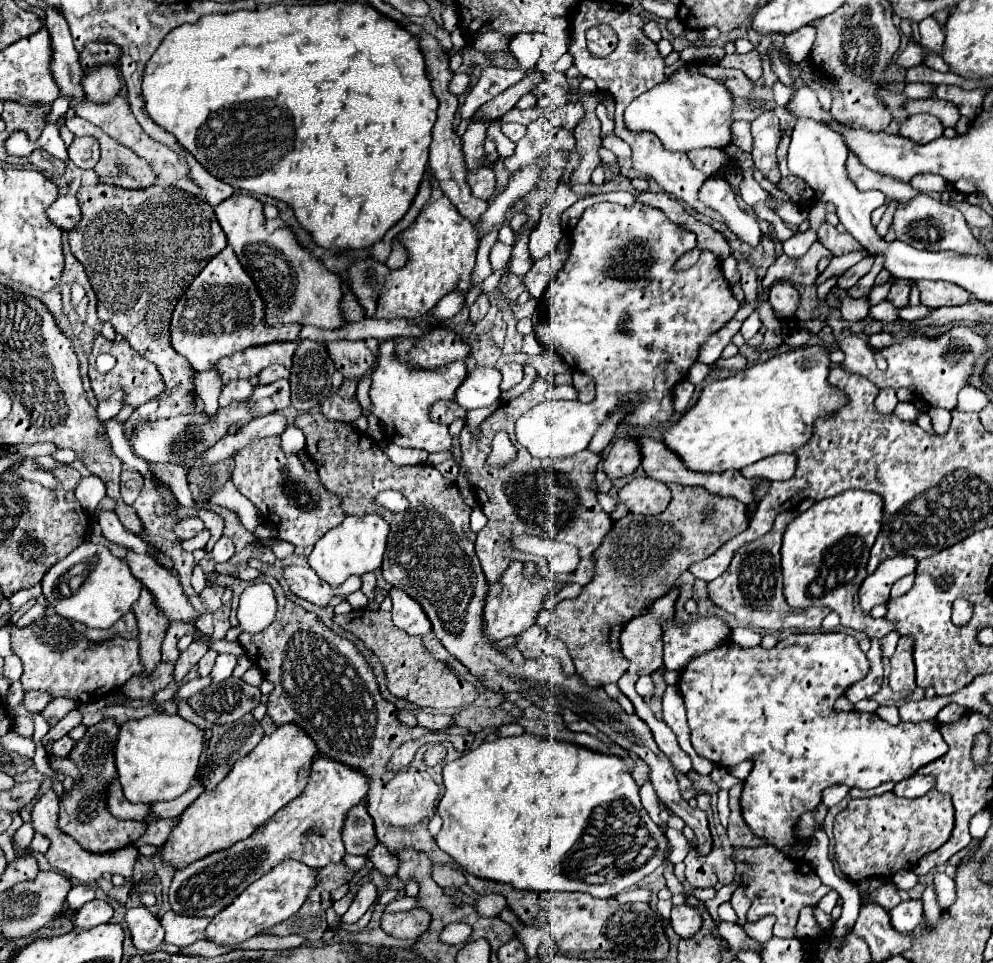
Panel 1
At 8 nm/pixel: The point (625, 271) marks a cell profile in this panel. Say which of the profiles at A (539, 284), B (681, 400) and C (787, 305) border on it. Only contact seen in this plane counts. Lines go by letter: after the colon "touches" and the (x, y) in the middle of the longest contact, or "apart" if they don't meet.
A: touches (566, 260)
B: touches (673, 393)
C: apart

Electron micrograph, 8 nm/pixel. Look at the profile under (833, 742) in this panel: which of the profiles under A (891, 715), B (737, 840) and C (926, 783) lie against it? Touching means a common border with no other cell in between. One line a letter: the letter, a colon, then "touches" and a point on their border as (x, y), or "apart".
A: touches (886, 720)
B: touches (746, 821)
C: touches (904, 779)

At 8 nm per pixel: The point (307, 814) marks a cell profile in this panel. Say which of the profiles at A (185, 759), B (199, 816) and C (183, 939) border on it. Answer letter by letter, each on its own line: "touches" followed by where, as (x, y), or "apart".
A: apart
B: touches (258, 826)
C: touches (187, 915)

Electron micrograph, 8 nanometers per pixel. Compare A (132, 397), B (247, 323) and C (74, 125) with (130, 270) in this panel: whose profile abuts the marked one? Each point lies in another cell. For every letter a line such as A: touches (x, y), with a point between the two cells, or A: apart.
A: touches (154, 365)
B: touches (176, 306)
C: touches (127, 187)

